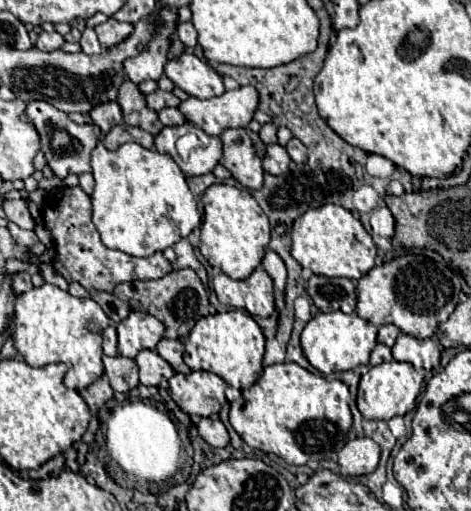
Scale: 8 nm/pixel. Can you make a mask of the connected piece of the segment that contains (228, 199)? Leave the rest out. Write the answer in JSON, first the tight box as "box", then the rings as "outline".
{"box":[200,183,270,279],"outline":[[[214,183],[202,195],[204,221],[200,231],[200,253],[208,263],[232,279],[246,279],[262,261],[270,241],[270,223],[266,213],[248,191]]]}

